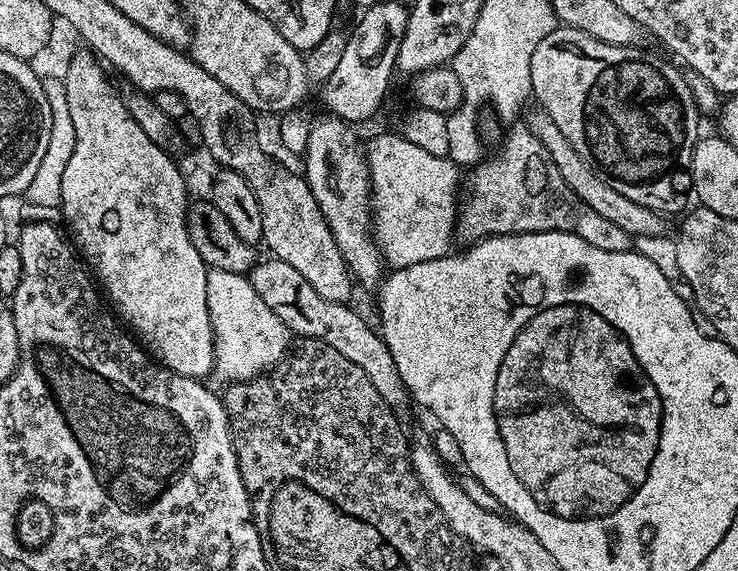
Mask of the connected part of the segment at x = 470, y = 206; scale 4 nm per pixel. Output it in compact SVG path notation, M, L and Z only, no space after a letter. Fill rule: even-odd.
M527 126L518 127L513 127L513 132L505 138L504 148L498 149L492 157L482 159L467 173L466 187L463 189L456 213L455 239L465 240L463 243L471 246L488 236L527 232L572 232L578 238L590 242L590 246L598 246L598 250L629 251L634 244L633 237L629 236L626 230L622 230L622 226L614 226L614 222L602 218L598 210L590 210L590 206L586 206L586 202L582 202L582 198L578 198L578 194L574 194L574 190L566 186L566 178L562 178L546 146L542 146L532 129Z

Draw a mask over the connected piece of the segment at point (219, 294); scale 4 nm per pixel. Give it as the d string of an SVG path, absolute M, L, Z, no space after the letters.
M209 268L206 306L210 310L212 334L216 341L214 376L223 382L252 380L274 367L289 351L288 328L258 296L247 275Z

